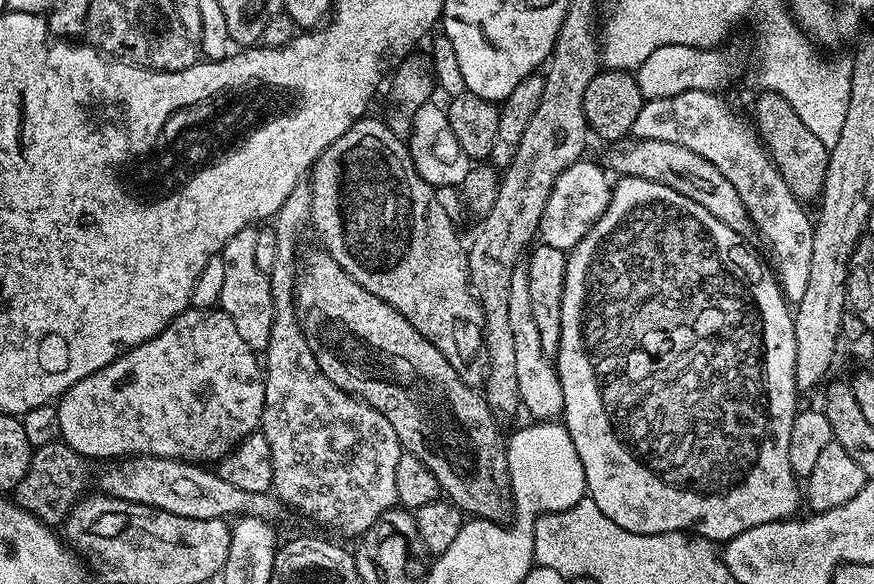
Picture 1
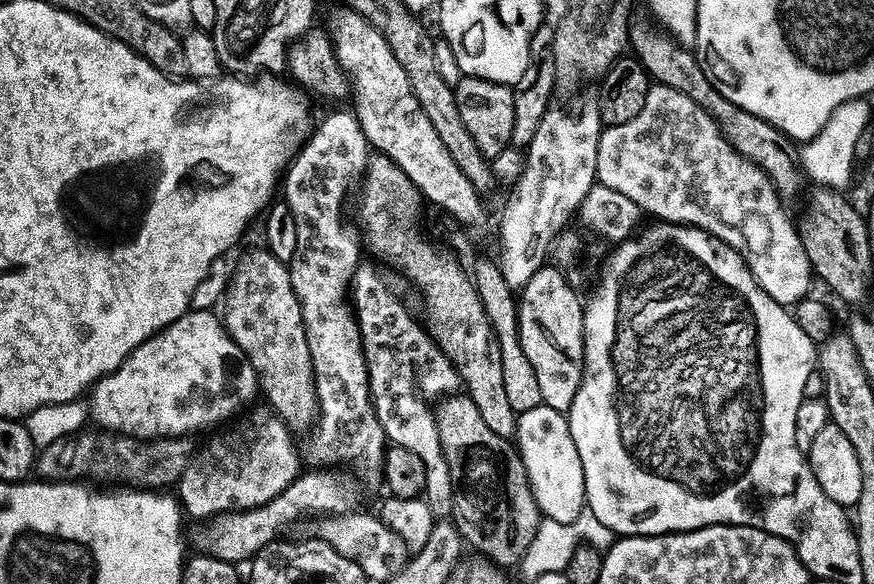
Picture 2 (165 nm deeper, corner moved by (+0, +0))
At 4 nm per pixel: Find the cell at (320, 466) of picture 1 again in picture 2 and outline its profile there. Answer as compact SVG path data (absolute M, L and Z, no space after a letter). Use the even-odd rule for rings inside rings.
M355 111L332 112L317 128L315 125L311 129L308 139L301 144L300 151L293 156L282 177L282 200L288 204L297 226L297 249L287 263L288 273L300 303L300 316L304 319L312 374L316 381L318 415L307 437L308 456L316 463L313 465L343 466L360 478L381 475L386 451L386 437L376 417L377 409L372 407L372 393L368 390L368 364L364 361L364 349L360 346L360 328L356 324L356 313L348 301L352 275L362 263L362 244L357 237L356 240L352 237L344 221L344 199L348 196L348 188L355 189L359 185L369 155L370 145Z

